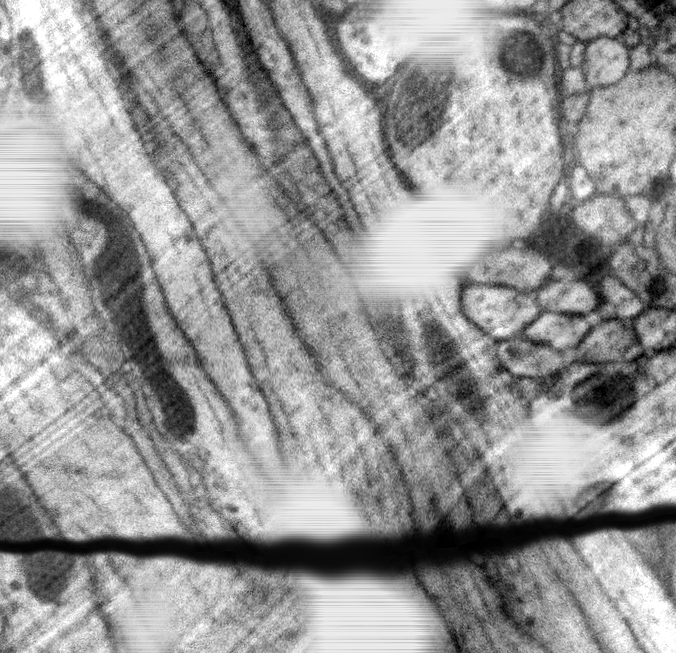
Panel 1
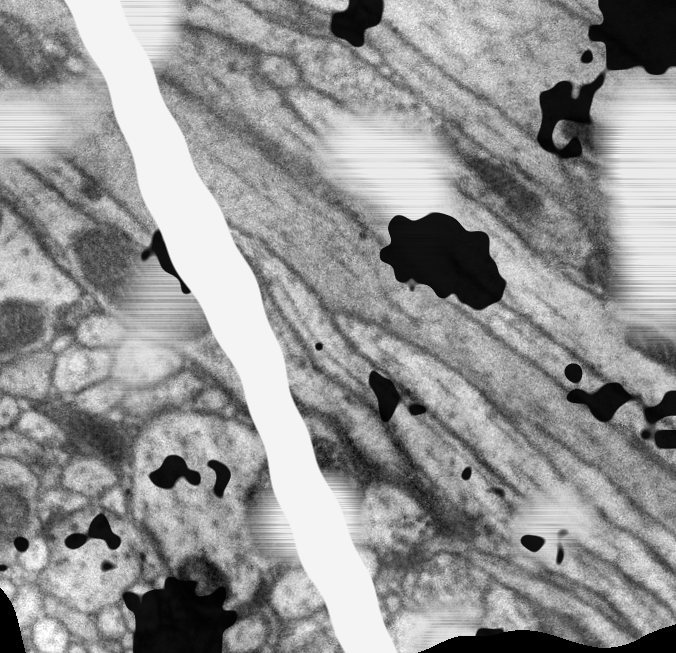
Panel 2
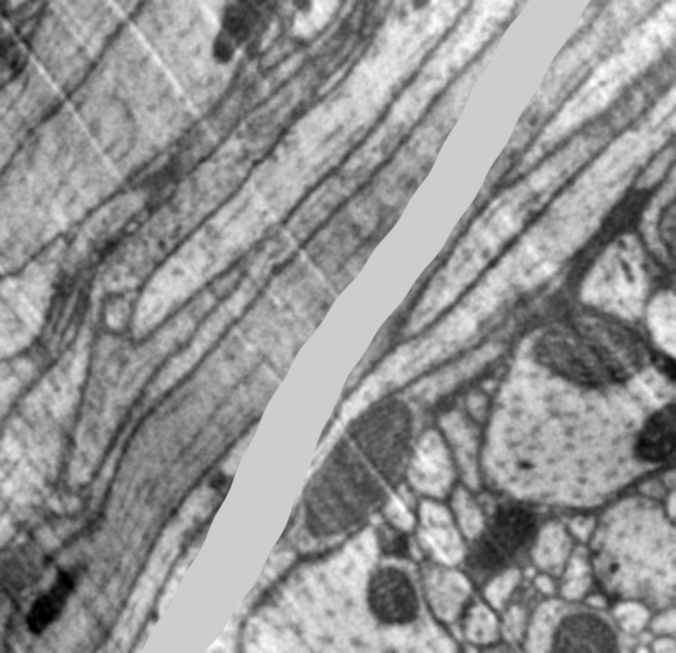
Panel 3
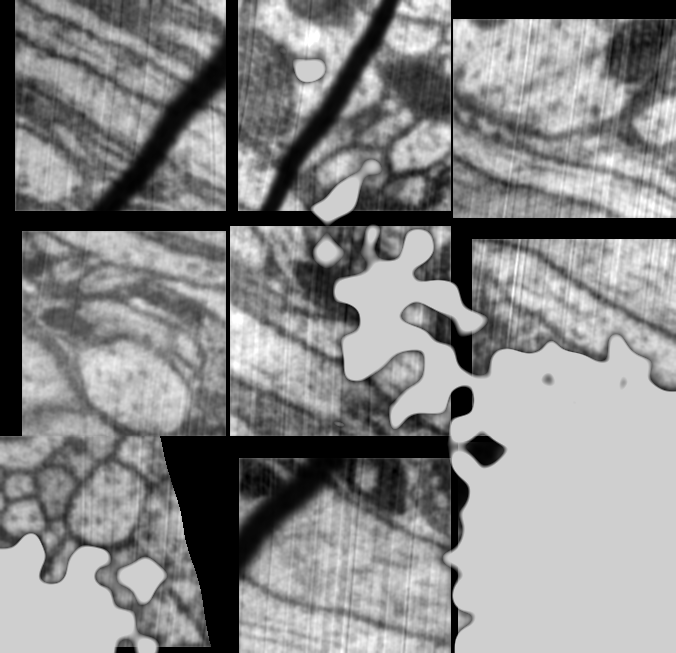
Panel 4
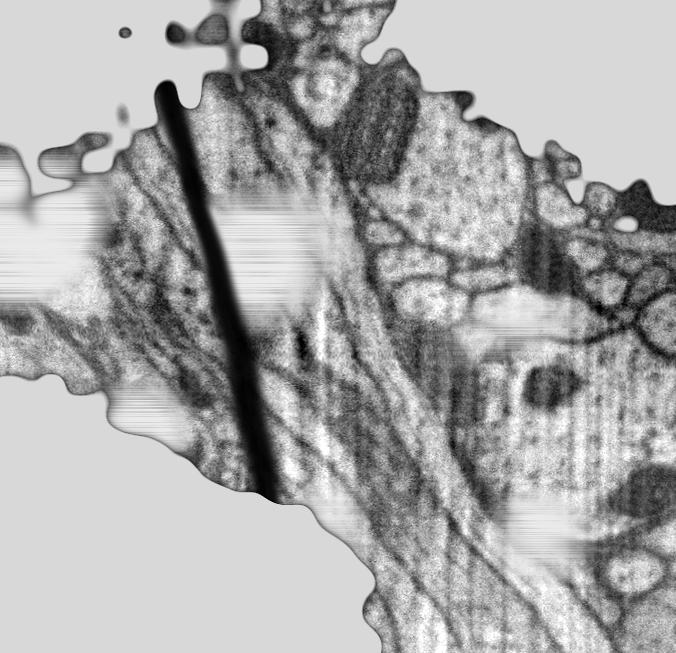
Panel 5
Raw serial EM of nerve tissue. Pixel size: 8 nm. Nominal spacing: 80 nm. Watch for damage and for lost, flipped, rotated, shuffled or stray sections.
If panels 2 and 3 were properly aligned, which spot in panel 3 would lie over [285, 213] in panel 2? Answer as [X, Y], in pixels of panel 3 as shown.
[270, 342]

